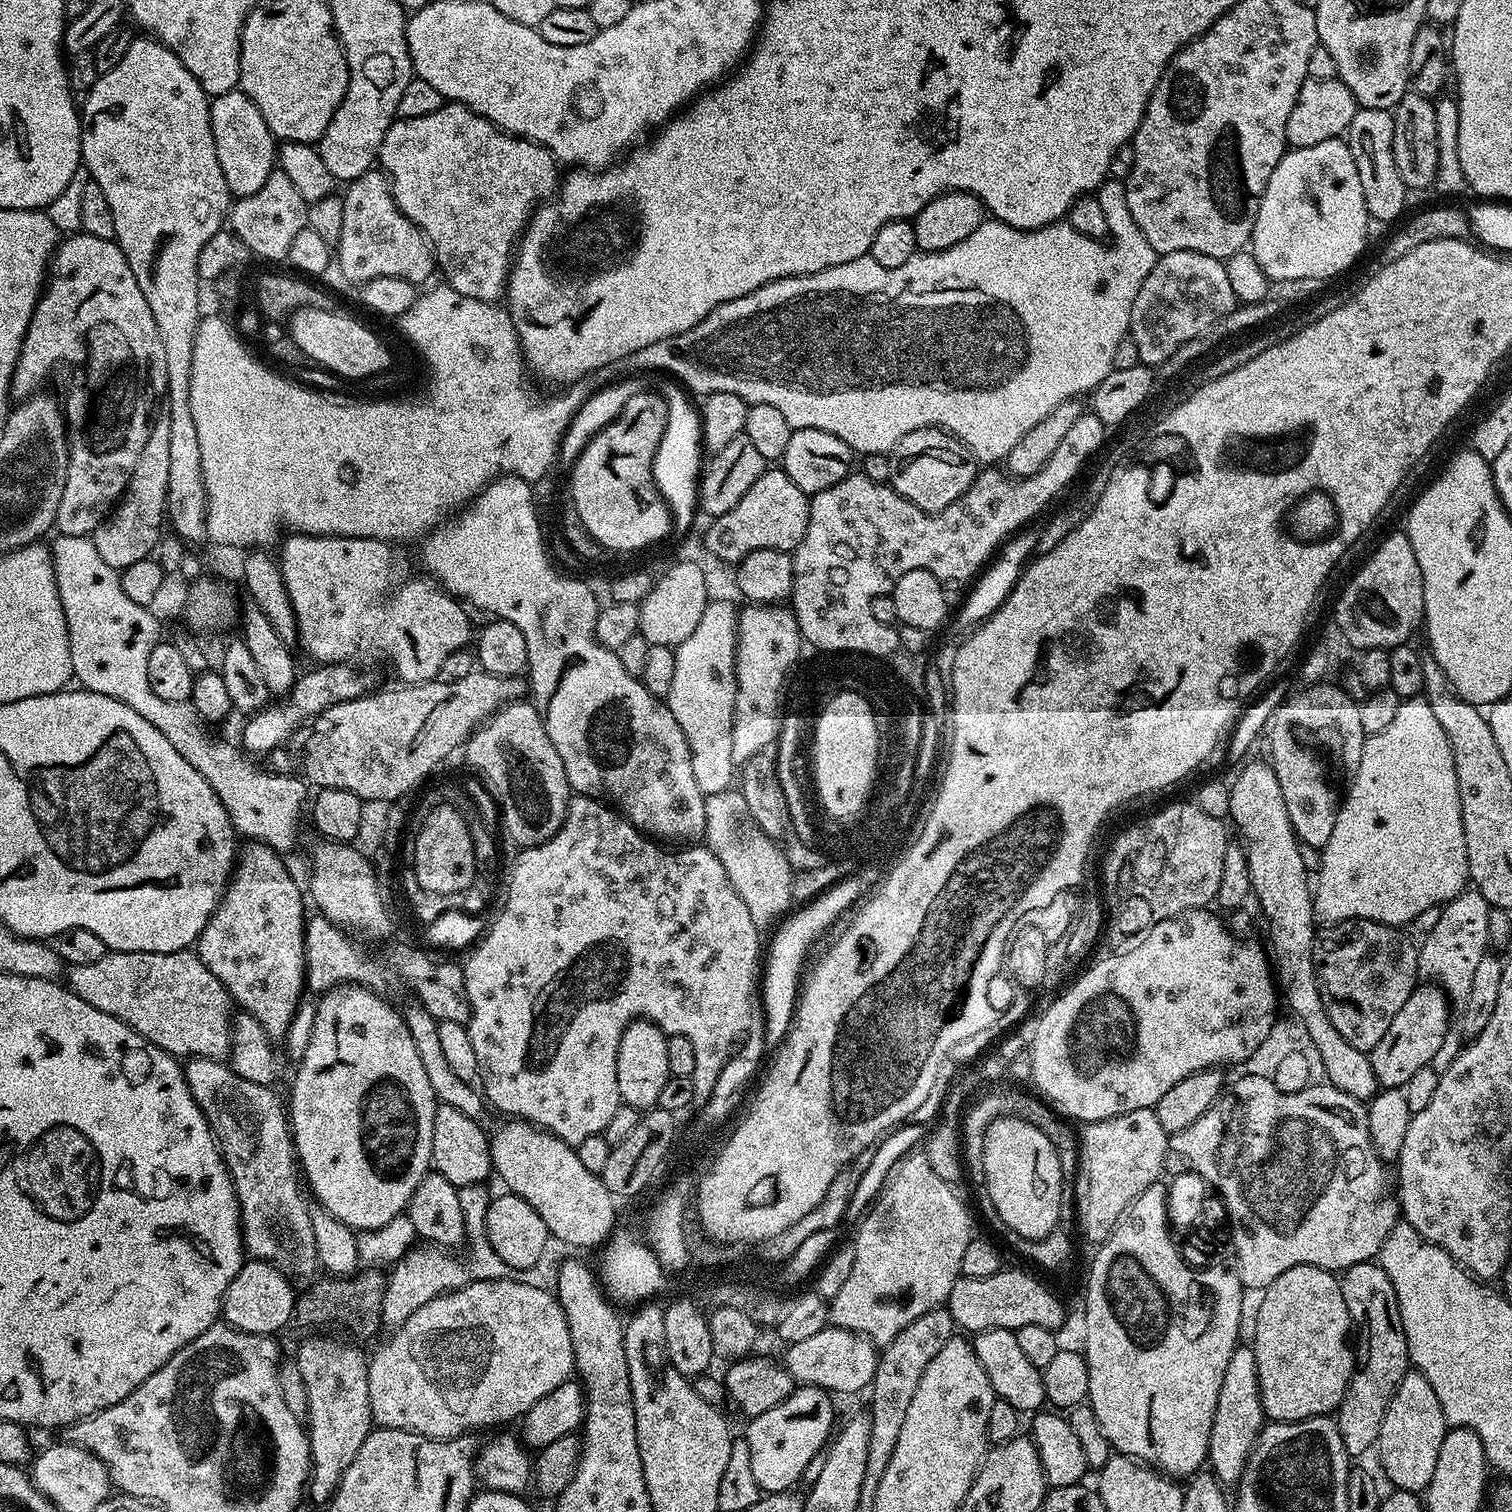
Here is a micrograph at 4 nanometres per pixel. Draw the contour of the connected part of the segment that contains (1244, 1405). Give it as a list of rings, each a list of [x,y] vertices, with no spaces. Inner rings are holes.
[[[1246,1344],[1237,1345],[1230,1358],[1230,1366],[1226,1366],[1226,1374],[1222,1378],[1222,1390],[1218,1394],[1218,1406],[1214,1410],[1214,1422],[1208,1443],[1207,1463],[1217,1480],[1221,1482],[1239,1481],[1244,1464],[1248,1461],[1248,1456],[1256,1445],[1256,1438],[1265,1423],[1266,1417],[1260,1401],[1254,1350]]]

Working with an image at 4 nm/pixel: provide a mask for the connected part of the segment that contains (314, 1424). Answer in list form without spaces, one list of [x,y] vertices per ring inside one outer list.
[[[312,1336],[302,1341],[300,1349],[294,1353],[298,1370],[302,1370],[308,1403],[306,1431],[312,1451],[312,1470],[306,1488],[310,1496],[321,1502],[332,1499],[343,1472],[350,1462],[354,1462],[354,1454],[358,1454],[362,1442],[366,1442],[368,1433],[374,1427],[366,1352],[364,1356],[360,1349],[363,1347],[344,1340],[335,1340],[332,1336]]]

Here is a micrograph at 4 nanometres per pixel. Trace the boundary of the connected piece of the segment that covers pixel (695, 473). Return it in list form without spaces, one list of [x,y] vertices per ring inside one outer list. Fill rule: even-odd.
[[[666,380],[658,391],[667,402],[666,428],[655,452],[652,473],[660,490],[660,495],[668,504],[672,513],[673,525],[677,531],[688,529],[694,514],[698,512],[699,476],[702,470],[700,452],[703,453],[703,424],[697,407],[688,400],[689,395],[683,385],[672,380]]]

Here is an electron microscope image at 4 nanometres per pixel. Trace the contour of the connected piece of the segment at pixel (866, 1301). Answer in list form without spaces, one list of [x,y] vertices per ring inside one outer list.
[[[912,1150],[901,1157],[900,1160],[894,1162],[893,1168],[889,1170],[888,1178],[885,1180],[879,1195],[871,1207],[868,1208],[863,1219],[859,1221],[858,1227],[860,1229],[857,1230],[856,1237],[854,1237],[854,1270],[850,1270],[850,1278],[846,1278],[846,1283],[842,1286],[842,1290],[838,1290],[838,1294],[831,1297],[830,1320],[835,1327],[849,1328],[852,1332],[861,1332],[873,1344],[887,1346],[900,1331],[905,1330],[906,1326],[914,1322],[916,1318],[922,1318],[928,1311],[934,1311],[947,1301],[954,1282],[962,1274],[960,1270],[962,1258],[966,1254],[966,1246],[970,1246],[974,1235],[972,1216],[968,1213],[967,1206],[956,1197],[956,1191],[957,1189],[953,1185],[946,1183],[942,1178],[934,1174],[934,1170],[930,1168],[930,1163],[927,1162],[923,1151]]]

